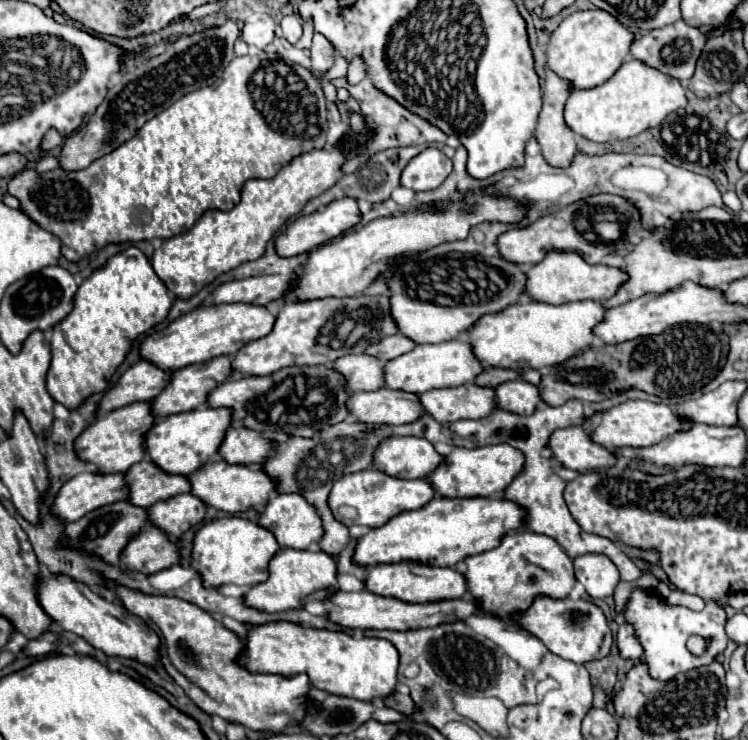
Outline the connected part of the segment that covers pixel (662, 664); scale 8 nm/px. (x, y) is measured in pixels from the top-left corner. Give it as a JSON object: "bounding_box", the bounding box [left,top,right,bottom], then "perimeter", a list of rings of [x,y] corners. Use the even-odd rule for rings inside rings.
{"bounding_box":[627,590,727,680],"perimeter":[[[635,590],[627,606],[627,622],[635,626],[635,632],[645,650],[649,672],[657,680],[671,680],[679,672],[687,672],[691,668],[709,664],[727,646],[727,634],[725,634],[727,616],[725,616],[725,610],[713,602],[707,602],[701,612],[695,612],[683,606],[667,606],[659,596],[651,592]],[[693,634],[707,640],[707,650],[701,656],[693,656],[685,646],[687,638]]]}

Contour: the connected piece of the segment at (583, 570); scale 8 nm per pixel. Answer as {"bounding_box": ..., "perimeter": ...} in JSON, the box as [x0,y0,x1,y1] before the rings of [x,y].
{"bounding_box":[575,554,619,598],"perimeter":[[[583,554],[575,560],[575,576],[591,598],[607,598],[619,584],[617,566],[603,554]]]}

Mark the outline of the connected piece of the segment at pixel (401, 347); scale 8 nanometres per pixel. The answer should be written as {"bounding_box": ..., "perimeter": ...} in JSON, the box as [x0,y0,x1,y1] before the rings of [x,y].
{"bounding_box":[367,334,417,360],"perimeter":[[[395,334],[395,336],[385,336],[381,342],[373,344],[367,348],[367,354],[379,358],[379,360],[391,360],[397,358],[399,354],[407,354],[407,350],[413,350],[417,344],[411,342],[411,338],[403,336],[403,334]]]}

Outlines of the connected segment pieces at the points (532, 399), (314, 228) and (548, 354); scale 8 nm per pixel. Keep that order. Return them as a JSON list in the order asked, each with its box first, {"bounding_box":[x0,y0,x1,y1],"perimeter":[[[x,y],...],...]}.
[{"bounding_box":[495,380,541,414],"perimeter":[[[511,380],[495,388],[497,406],[515,414],[533,414],[541,404],[539,388],[525,380]]]},{"bounding_box":[275,198,361,256],"perimeter":[[[341,198],[335,200],[323,208],[319,208],[317,212],[309,214],[309,216],[299,216],[297,220],[293,220],[285,232],[281,232],[275,240],[275,250],[279,256],[297,256],[297,254],[305,254],[325,242],[331,242],[333,238],[341,236],[343,232],[351,230],[355,224],[359,224],[361,220],[361,212],[359,206],[355,202],[355,198]]]},{"bounding_box":[469,300,605,370],"perimeter":[[[525,300],[507,306],[507,310],[501,310],[499,314],[485,314],[479,318],[479,322],[469,330],[469,340],[473,344],[475,356],[483,366],[499,366],[499,368],[511,368],[519,370],[523,364],[529,364],[531,368],[543,368],[543,366],[557,366],[559,362],[567,362],[571,354],[579,354],[579,350],[585,350],[593,344],[595,334],[593,328],[603,322],[605,306],[595,300],[583,300],[583,302],[567,302],[567,304],[543,304],[537,300]]]}]

